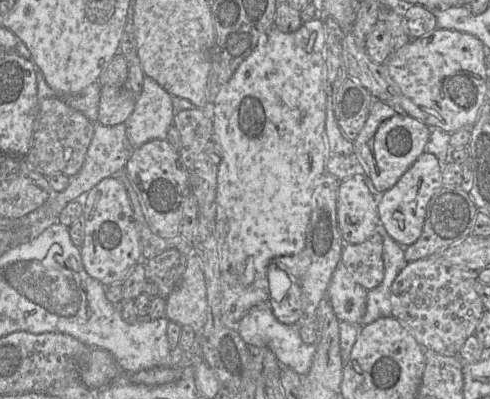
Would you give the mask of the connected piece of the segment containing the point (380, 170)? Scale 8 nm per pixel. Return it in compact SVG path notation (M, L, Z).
M372 100L366 122L353 141L353 146L366 168L366 176L378 192L384 193L396 184L424 152L429 138L429 126L402 111L396 111L385 102Z

